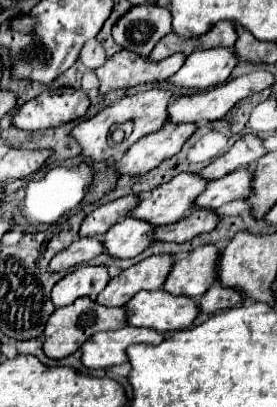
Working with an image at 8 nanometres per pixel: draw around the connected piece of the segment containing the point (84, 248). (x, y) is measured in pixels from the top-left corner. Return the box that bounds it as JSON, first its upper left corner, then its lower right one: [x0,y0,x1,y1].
[48,239,104,273]

